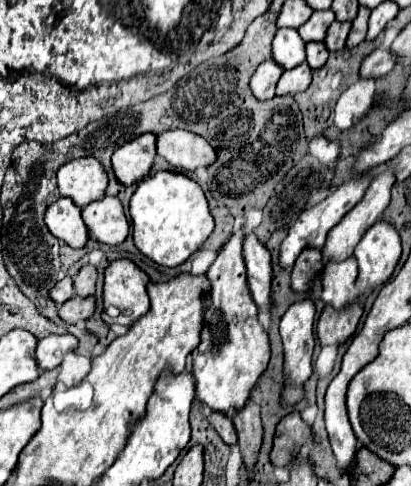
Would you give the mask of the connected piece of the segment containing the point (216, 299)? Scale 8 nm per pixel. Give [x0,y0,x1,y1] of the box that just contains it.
[191,229,269,415]

